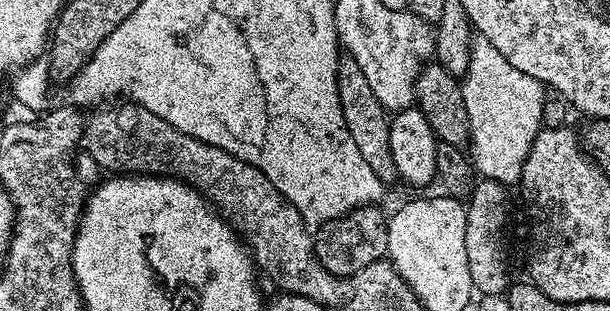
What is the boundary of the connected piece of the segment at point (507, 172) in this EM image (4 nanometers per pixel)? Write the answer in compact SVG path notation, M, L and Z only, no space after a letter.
M474 39L469 65L461 80L463 102L469 119L468 151L471 163L482 177L504 186L518 183L523 162L543 127L547 89L531 74L515 70L491 42Z

